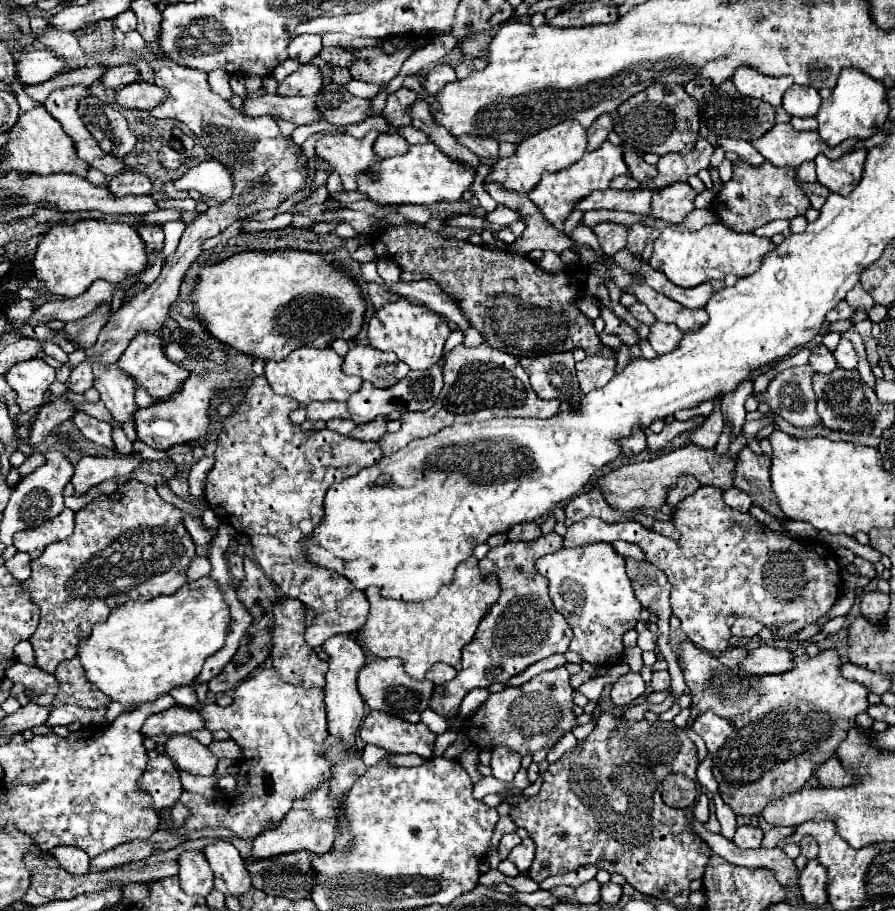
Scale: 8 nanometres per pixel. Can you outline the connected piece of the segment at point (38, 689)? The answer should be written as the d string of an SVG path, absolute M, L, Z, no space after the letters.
M16 661L12 667L8 667L6 677L12 683L24 685L24 689L26 689L24 693L28 695L30 701L34 701L40 707L52 709L52 701L60 687L60 683L56 681L54 675L38 669L36 665L26 665L26 663Z

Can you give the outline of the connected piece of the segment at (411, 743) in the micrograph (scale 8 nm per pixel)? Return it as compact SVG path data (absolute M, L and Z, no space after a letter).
M370 711L364 717L364 723L360 727L360 739L362 739L362 743L372 743L376 747L382 747L384 751L416 753L420 757L430 759L434 753L436 733L432 733L424 723L408 723L408 721L402 721L394 715L388 715L386 711Z

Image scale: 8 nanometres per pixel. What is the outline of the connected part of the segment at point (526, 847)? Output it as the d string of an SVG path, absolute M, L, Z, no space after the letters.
M524 839L520 845L516 845L516 847L510 851L508 859L510 859L522 873L526 873L526 871L530 869L532 861L534 861L534 841L532 841L532 839Z

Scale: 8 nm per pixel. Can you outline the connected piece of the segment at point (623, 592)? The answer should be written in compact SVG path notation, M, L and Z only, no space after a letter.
M592 543L590 547L558 549L544 555L536 563L536 571L548 579L550 599L574 631L572 651L592 665L618 663L624 653L622 635L636 627L642 611L624 571L624 557L608 543Z

